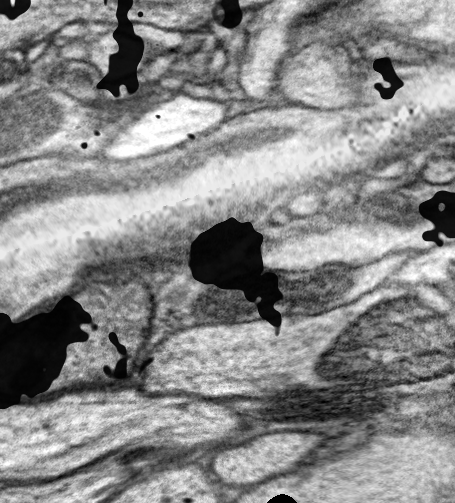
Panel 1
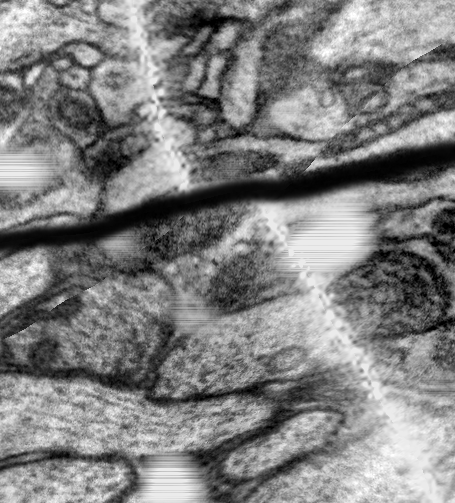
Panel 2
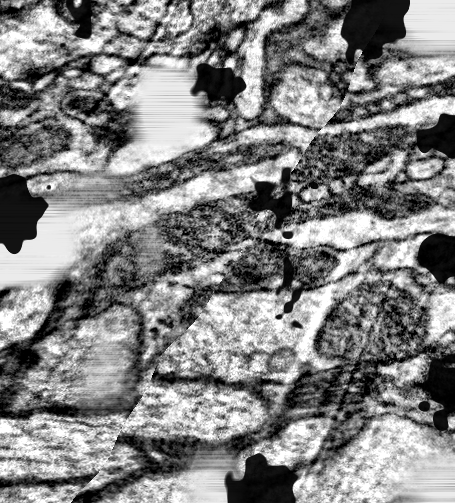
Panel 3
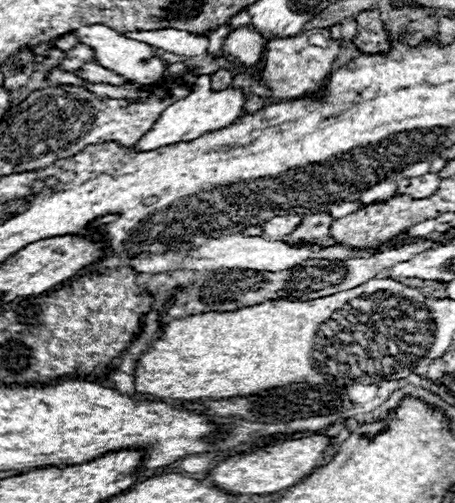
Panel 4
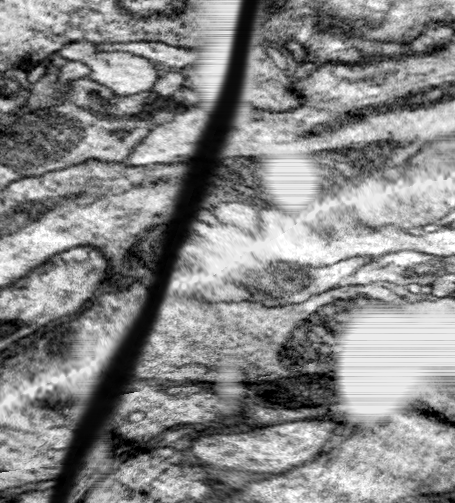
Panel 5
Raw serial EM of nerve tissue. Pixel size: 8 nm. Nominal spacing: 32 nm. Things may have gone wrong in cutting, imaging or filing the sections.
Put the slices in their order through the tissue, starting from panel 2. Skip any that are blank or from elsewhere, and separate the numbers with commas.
2, 3, 1, 5, 4

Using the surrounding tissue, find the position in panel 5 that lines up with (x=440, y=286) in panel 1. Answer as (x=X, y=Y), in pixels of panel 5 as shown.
(x=389, y=287)

